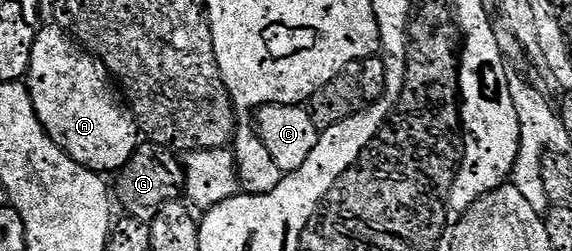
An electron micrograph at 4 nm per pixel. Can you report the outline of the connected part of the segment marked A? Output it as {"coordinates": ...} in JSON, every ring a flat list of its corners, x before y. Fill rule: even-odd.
{"coordinates":[[48,25,44,31,36,34,25,86,35,110,35,122,47,138,77,166,96,173,118,173,135,154,136,128,124,108,115,104,116,92,109,82,107,71,98,59,87,54,60,27]]}

